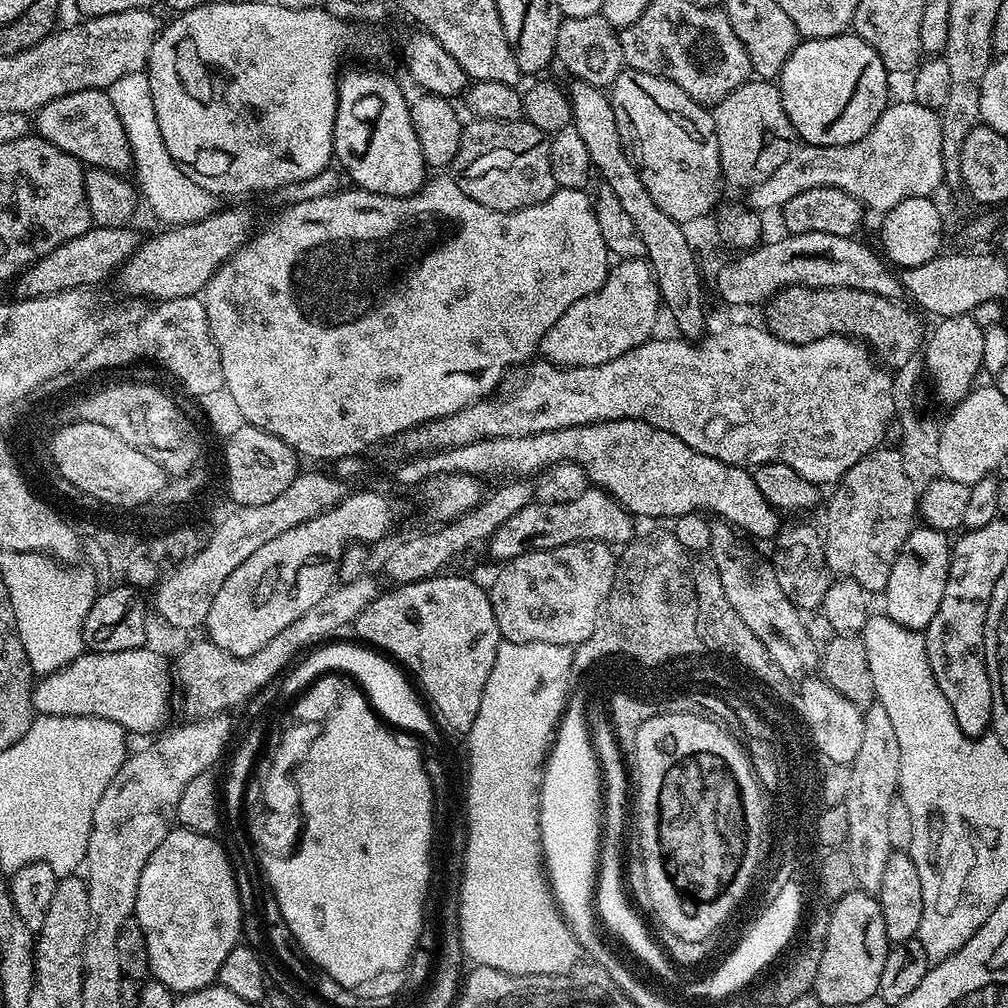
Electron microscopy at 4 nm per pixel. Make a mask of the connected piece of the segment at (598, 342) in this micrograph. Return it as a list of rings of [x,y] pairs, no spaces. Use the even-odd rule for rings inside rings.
[[[622,260],[611,265],[604,285],[594,294],[574,302],[550,330],[540,339],[539,351],[543,359],[549,364],[556,364],[560,368],[581,368],[582,366],[598,366],[602,362],[610,362],[631,348],[637,348],[653,335],[656,319],[662,313],[660,288],[656,285],[656,278],[652,275],[651,267],[644,260]]]

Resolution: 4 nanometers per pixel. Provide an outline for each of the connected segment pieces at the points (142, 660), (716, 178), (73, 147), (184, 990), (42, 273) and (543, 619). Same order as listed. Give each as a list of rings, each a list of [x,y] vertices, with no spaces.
[[[151,647],[135,648],[134,650],[122,650],[121,652],[89,652],[85,651],[74,662],[70,662],[66,667],[59,668],[57,672],[52,672],[48,676],[41,676],[35,681],[32,690],[32,707],[42,716],[97,716],[118,722],[118,726],[124,728],[125,733],[132,732],[152,732],[155,733],[160,723],[168,716],[168,680],[170,684],[170,664],[163,660],[156,652],[151,652]]]
[[[629,67],[610,85],[610,99],[624,149],[642,178],[642,186],[658,202],[658,210],[670,214],[681,226],[711,213],[722,200],[718,134],[712,112],[674,82]]]
[[[105,89],[78,90],[74,94],[54,98],[35,113],[34,128],[40,139],[58,146],[58,150],[70,154],[85,166],[105,168],[121,174],[133,171],[126,130]]]
[[[173,827],[166,838],[162,838],[158,850],[150,854],[142,878],[138,878],[134,919],[142,926],[142,934],[146,934],[148,967],[151,975],[162,981],[173,994],[187,994],[209,987],[216,980],[226,954],[230,954],[242,940],[240,923],[246,912],[240,906],[240,891],[234,882],[225,845],[220,845],[216,838],[206,832]]]
[[[135,227],[86,229],[78,238],[70,238],[62,246],[58,246],[30,267],[24,269],[14,281],[15,295],[22,300],[56,296],[59,292],[84,290],[88,284],[100,284],[107,276],[115,277],[129,258],[138,251],[142,236],[135,232]]]
[[[579,540],[578,542],[570,542],[566,546],[558,546],[550,550],[538,550],[537,552],[526,551],[518,558],[507,561],[501,567],[504,569],[493,578],[492,588],[489,587],[487,589],[490,606],[494,610],[494,618],[498,622],[501,641],[509,640],[510,642],[522,642],[523,644],[526,642],[546,642],[547,644],[566,644],[569,646],[577,646],[586,642],[594,632],[595,622],[598,621],[598,614],[602,610],[603,603],[606,602],[611,588],[614,586],[617,561],[617,553],[609,545],[598,542],[597,540]]]

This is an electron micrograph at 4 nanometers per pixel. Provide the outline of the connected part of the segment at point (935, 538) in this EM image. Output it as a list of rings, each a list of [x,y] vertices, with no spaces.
[[[927,526],[913,527],[898,558],[894,558],[890,578],[882,593],[883,611],[895,624],[917,630],[927,629],[934,614],[938,614],[938,605],[941,604],[942,594],[946,590],[951,561],[952,544],[949,533],[939,532]]]

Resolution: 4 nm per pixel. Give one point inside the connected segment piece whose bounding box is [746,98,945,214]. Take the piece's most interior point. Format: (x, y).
(900, 157)

